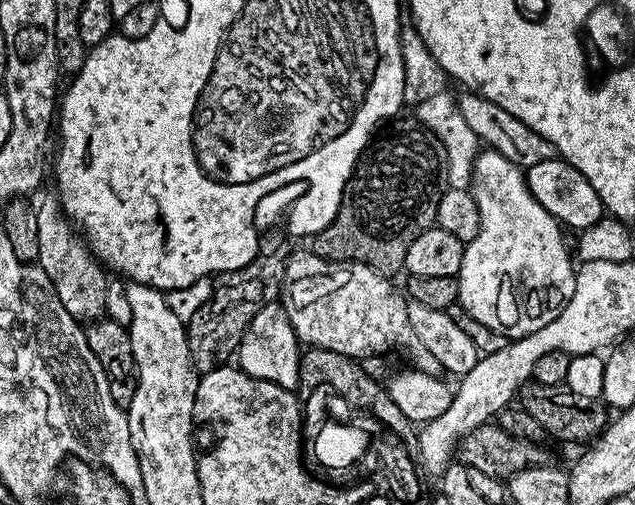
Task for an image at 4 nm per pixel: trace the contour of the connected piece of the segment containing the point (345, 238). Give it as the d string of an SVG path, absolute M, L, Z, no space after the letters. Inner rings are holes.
M397 120L381 139L368 147L367 153L358 161L357 169L349 178L339 204L339 212L323 232L312 235L311 253L332 262L362 262L380 274L394 276L402 273L407 260L407 248L411 240L437 221L439 200L445 195L446 156L444 146L425 126L416 120Z

